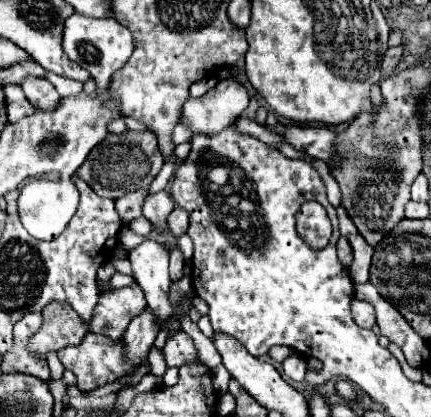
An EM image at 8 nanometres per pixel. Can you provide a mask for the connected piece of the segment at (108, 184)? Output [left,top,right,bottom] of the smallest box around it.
[77,130,165,200]

